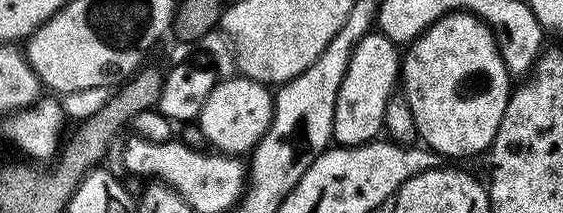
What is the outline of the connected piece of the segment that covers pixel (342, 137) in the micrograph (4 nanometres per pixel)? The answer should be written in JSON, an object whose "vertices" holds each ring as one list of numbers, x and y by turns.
{"vertices":[[381,31,365,33,355,45,348,69,344,71,344,79,340,83,338,98,334,104,334,135,338,145,362,145,366,141,375,140,383,132,382,120,388,99,395,92,400,81,400,49,399,46,382,34]]}

